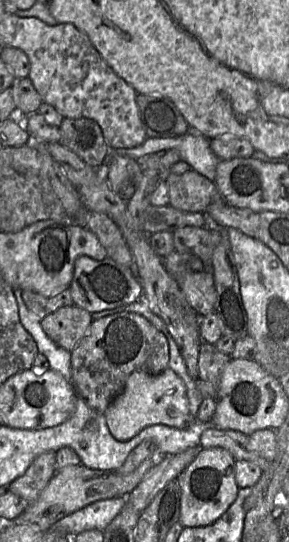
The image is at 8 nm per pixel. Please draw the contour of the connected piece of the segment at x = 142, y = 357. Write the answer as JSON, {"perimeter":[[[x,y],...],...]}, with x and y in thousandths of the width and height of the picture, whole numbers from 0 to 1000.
{"perimeter":[[[415,576],[322,590],[298,616],[246,651],[246,707],[266,731],[360,762],[426,720],[453,688],[550,690],[585,679],[585,635],[574,620],[502,585]]]}

